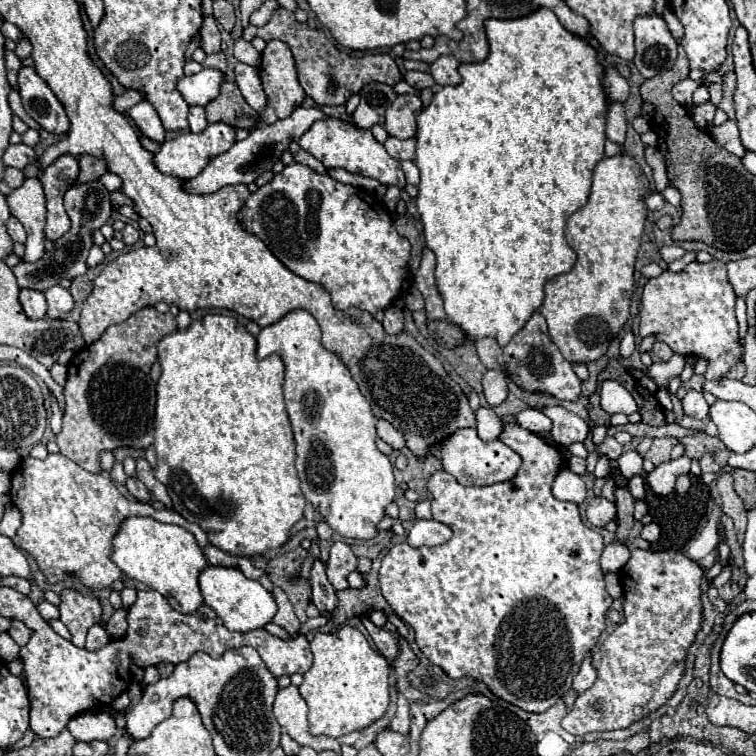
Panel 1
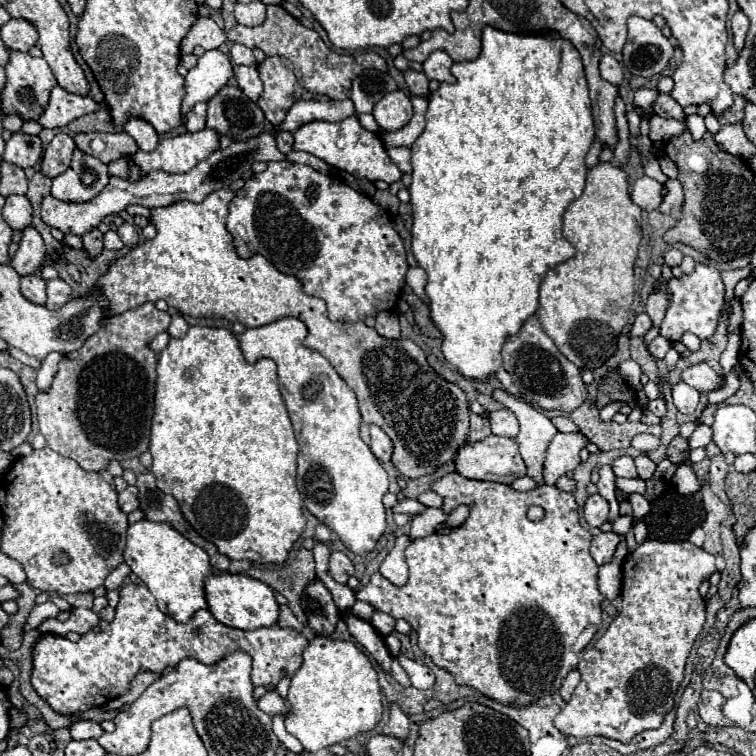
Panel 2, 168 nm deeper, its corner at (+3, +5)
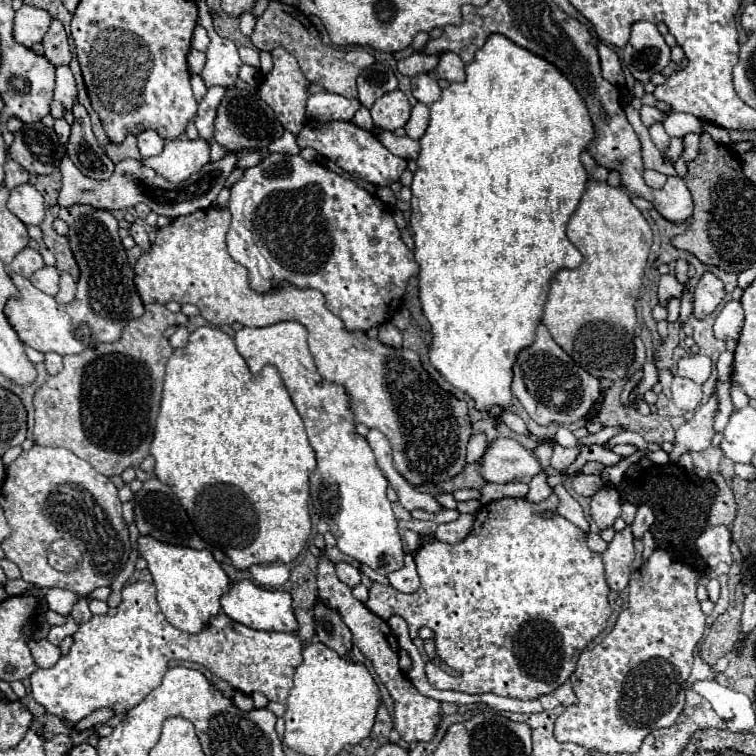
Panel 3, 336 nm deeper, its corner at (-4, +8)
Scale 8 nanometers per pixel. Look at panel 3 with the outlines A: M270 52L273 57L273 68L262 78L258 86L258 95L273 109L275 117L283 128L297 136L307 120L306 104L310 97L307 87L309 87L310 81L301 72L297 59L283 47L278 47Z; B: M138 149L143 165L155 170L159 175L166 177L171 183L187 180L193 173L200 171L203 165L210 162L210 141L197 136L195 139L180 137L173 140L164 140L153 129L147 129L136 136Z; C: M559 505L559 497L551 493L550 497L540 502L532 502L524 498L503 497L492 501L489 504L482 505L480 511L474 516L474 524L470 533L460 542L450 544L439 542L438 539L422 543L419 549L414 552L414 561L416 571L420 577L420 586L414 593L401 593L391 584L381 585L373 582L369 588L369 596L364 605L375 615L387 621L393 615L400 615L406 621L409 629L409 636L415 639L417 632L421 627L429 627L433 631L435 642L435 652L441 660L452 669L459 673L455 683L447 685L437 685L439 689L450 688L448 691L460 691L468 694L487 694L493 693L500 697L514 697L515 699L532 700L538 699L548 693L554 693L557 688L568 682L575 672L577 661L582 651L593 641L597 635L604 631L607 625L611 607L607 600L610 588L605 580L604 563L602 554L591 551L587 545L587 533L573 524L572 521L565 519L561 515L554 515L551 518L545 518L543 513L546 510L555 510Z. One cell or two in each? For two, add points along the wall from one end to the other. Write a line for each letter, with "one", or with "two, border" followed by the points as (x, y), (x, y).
A: one
B: two, border (166, 140), (159, 154), (141, 158)
C: one

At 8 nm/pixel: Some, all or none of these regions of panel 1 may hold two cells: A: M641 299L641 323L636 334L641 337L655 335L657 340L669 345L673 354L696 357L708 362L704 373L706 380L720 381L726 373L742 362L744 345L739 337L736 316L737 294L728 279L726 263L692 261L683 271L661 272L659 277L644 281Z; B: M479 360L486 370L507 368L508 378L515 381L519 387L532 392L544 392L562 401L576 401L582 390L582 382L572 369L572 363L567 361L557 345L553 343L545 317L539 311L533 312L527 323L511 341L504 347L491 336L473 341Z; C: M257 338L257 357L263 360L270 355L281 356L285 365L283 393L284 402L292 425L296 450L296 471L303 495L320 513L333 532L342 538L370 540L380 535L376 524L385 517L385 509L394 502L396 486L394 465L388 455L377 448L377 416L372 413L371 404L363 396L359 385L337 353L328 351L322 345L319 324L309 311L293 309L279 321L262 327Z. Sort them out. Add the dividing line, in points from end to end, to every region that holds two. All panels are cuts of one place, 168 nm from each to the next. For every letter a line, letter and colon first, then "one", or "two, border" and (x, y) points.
A: one
B: one
C: one

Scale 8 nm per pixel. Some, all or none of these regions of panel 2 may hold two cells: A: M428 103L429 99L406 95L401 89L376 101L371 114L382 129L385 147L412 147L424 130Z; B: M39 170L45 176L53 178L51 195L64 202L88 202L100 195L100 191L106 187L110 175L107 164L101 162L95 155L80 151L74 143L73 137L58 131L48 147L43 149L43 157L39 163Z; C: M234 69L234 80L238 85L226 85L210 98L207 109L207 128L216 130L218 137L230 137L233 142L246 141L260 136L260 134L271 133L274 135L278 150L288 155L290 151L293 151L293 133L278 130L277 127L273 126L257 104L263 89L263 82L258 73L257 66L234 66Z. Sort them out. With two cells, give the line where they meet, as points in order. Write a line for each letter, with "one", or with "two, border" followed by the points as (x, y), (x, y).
A: two, border (410, 96), (409, 102), (412, 106), (410, 119), (398, 129), (382, 132)
B: two, border (77, 147), (72, 152), (69, 166), (53, 179)
C: two, border (236, 86), (246, 94), (256, 103)

